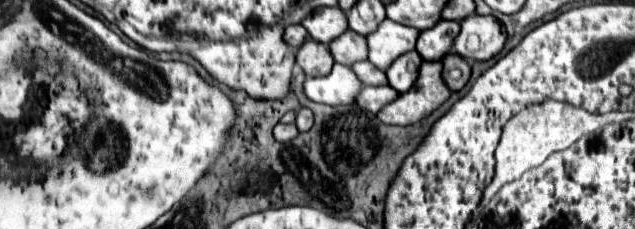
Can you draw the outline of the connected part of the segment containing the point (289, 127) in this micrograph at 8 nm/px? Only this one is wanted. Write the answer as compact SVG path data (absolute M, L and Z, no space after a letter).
M276 124L276 128L274 128L274 138L278 142L288 142L296 134L298 134L298 128L294 124Z

